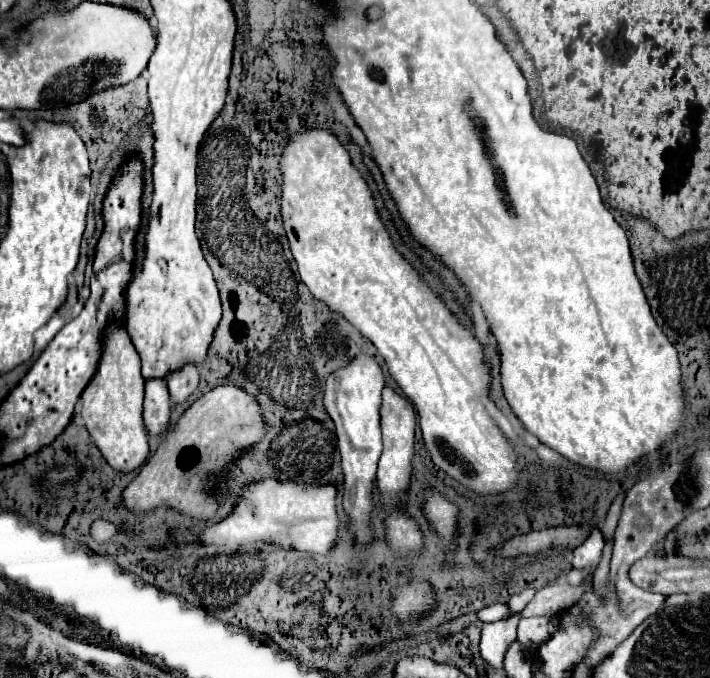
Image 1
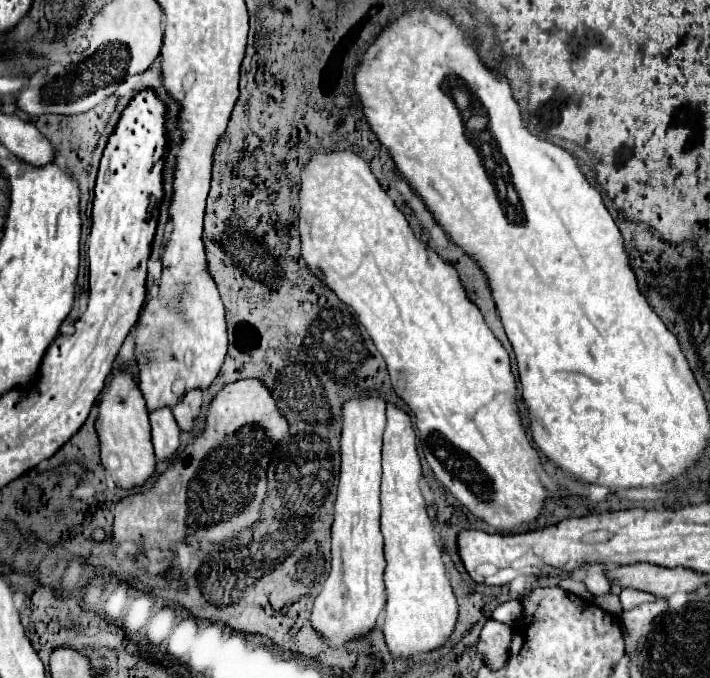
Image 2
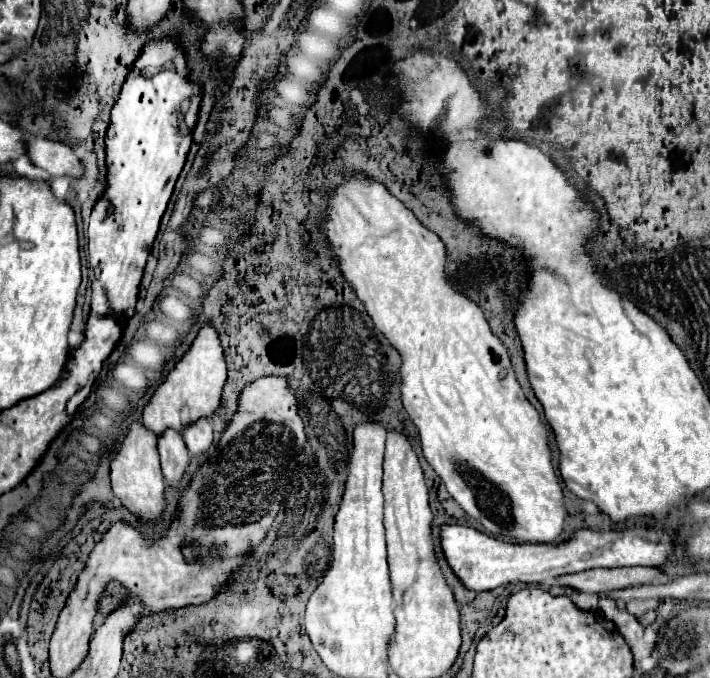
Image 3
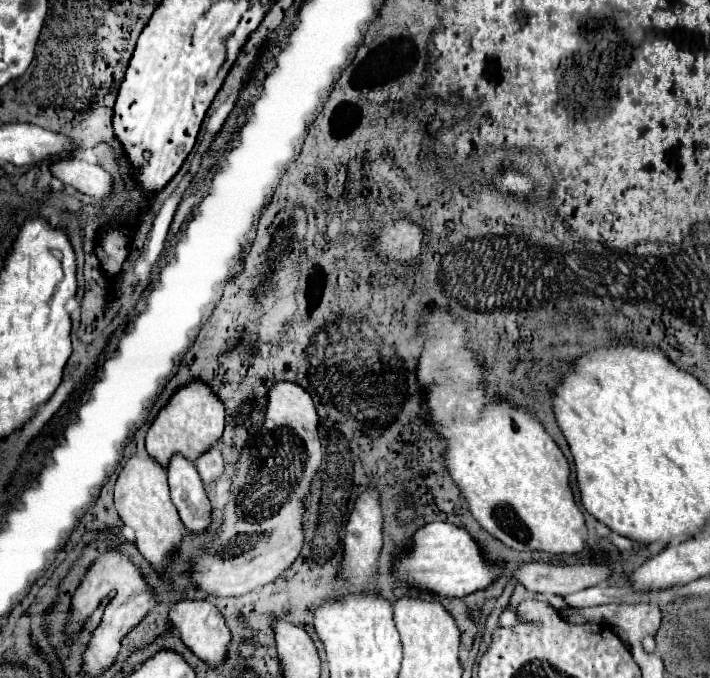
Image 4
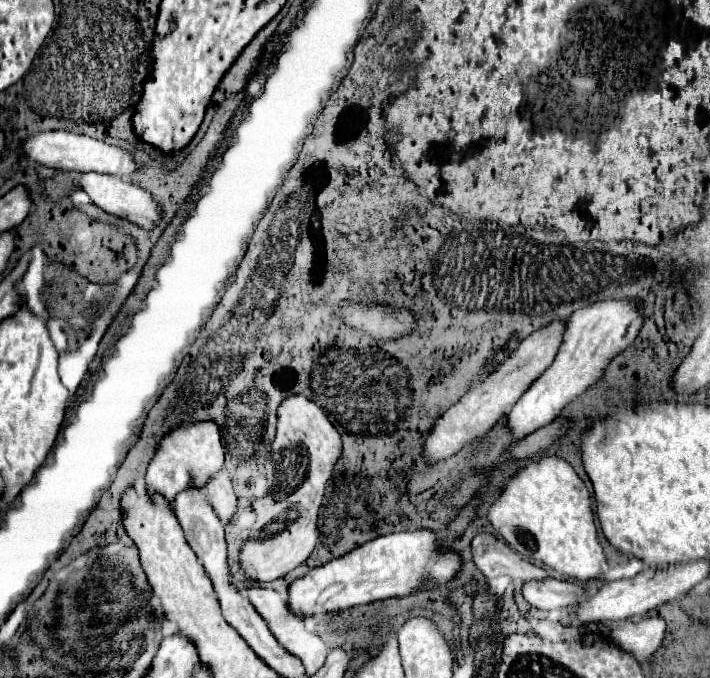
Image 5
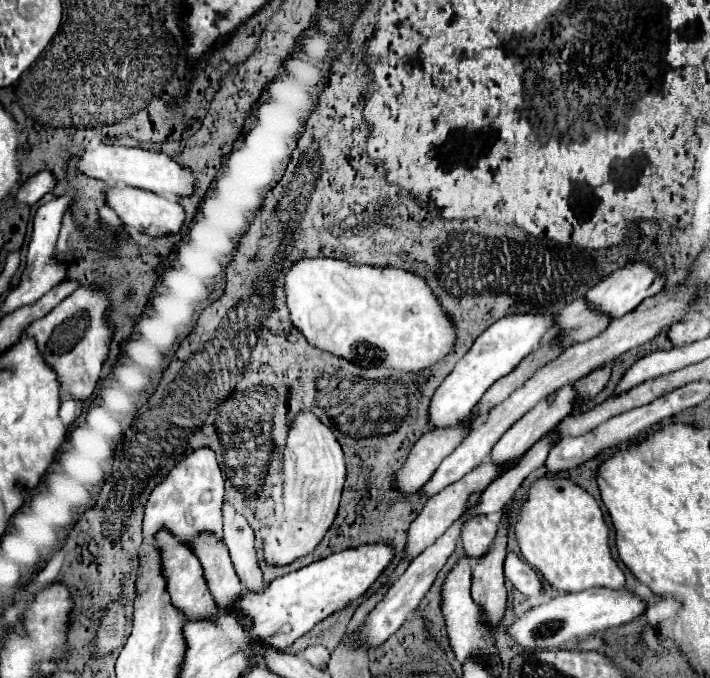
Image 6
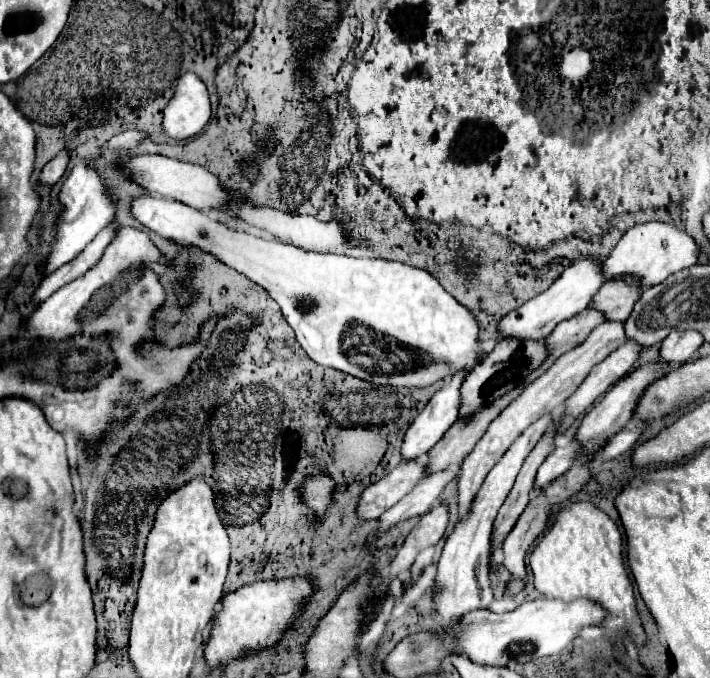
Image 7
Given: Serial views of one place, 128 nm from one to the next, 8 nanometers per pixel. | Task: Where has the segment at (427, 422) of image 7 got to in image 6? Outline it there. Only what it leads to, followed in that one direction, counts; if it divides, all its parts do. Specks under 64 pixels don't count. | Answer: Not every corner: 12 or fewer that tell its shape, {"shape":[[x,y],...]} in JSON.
{"shape":[[554,314],[496,320],[428,406],[428,430],[470,416],[482,394],[556,328]]}

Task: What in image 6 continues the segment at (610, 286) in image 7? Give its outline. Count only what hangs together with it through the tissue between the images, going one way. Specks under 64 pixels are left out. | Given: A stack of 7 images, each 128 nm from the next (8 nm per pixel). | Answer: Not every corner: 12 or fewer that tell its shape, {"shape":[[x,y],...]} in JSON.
{"shape":[[580,296],[558,314],[562,344],[602,334],[610,316]]}

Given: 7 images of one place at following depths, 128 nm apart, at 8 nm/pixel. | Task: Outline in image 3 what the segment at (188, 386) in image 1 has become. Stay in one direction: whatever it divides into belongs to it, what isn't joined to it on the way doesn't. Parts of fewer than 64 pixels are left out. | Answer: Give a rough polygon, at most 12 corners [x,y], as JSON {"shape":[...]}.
{"shape":[[200,420],[184,434],[192,456],[212,448],[212,424]]}

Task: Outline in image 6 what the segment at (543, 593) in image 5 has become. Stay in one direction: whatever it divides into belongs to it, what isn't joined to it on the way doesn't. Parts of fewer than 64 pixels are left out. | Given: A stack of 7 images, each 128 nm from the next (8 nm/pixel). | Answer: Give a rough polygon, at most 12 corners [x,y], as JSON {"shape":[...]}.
{"shape":[[508,552],[504,576],[526,596],[544,590],[538,574],[518,554]]}

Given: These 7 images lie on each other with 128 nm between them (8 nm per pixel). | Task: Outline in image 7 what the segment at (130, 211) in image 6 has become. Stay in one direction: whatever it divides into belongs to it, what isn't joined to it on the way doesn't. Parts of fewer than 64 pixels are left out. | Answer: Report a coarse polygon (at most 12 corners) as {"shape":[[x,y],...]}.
{"shape":[[154,194],[132,214],[266,288],[320,366],[428,388],[482,360],[432,274]]}

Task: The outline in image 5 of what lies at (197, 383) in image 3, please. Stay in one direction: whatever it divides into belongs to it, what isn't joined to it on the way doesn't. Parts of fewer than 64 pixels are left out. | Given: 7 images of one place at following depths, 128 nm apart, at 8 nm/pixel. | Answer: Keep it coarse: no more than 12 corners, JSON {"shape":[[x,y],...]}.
{"shape":[[214,422],[176,428],[148,466],[170,506],[224,468]]}

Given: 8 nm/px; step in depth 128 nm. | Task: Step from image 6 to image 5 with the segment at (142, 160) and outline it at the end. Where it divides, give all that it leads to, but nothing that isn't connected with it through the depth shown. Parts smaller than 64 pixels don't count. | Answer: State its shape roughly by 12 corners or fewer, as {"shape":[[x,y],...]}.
{"shape":[[72,132],[30,136],[24,154],[44,166],[130,180],[130,152]]}

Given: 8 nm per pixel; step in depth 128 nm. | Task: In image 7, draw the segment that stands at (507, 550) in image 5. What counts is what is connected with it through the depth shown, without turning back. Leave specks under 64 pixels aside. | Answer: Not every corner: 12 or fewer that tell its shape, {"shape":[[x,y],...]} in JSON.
{"shape":[[606,320],[504,408],[464,460],[460,516],[514,440],[626,342]]}

